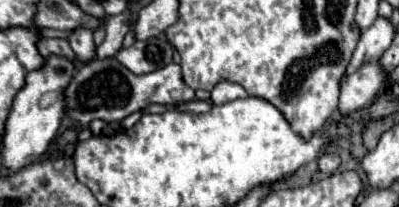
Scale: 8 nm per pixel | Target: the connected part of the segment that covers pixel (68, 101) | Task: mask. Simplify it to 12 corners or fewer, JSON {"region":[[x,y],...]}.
{"region":[[115,57],[83,63],[65,117],[123,121],[149,103],[195,99],[177,63],[135,75]]}

